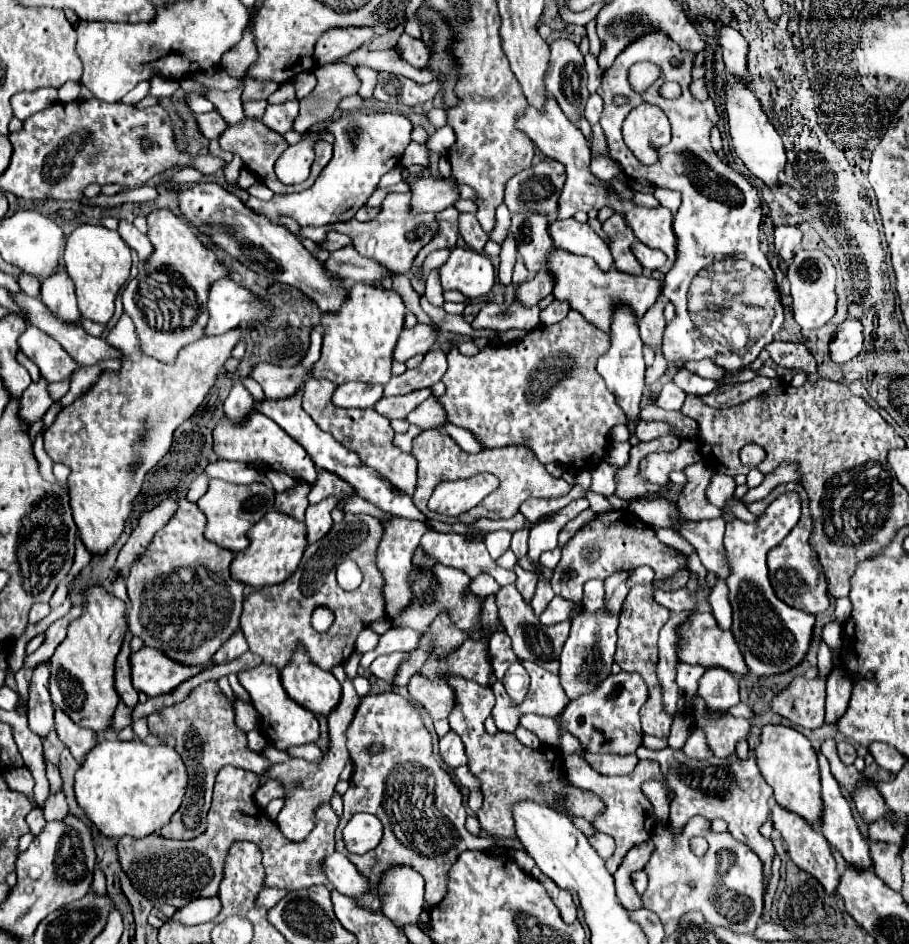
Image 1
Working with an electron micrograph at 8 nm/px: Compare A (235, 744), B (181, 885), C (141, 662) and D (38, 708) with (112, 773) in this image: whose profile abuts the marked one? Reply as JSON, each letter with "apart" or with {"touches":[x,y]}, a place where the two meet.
{"A":{"touches":[186,776]},"B":{"touches":[137,837]},"C":"apart","D":"apart"}

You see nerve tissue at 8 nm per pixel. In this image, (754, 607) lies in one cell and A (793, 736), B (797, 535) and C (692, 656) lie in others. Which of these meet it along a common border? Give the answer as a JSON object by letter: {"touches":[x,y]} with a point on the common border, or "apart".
{"A":"apart","B":{"touches":[776,545]},"C":{"touches":[740,650]}}

